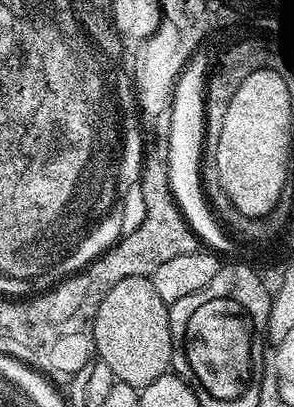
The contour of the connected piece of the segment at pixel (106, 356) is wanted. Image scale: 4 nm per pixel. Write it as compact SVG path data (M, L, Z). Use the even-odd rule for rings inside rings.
M125 277L125 281L117 281L117 285L103 294L99 312L100 319L95 323L95 349L118 382L142 389L153 385L157 377L168 374L173 350L169 304L157 297L150 278Z

